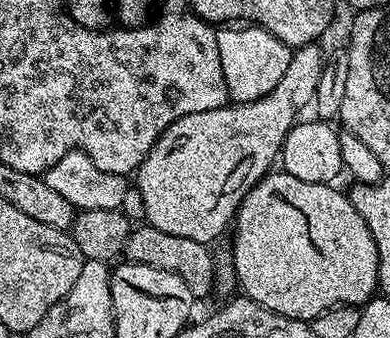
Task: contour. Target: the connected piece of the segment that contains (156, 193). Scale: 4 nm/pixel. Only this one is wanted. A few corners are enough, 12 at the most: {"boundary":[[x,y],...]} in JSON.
{"boundary":[[326,60],[182,115],[134,174],[147,224],[206,246],[277,164]]}

